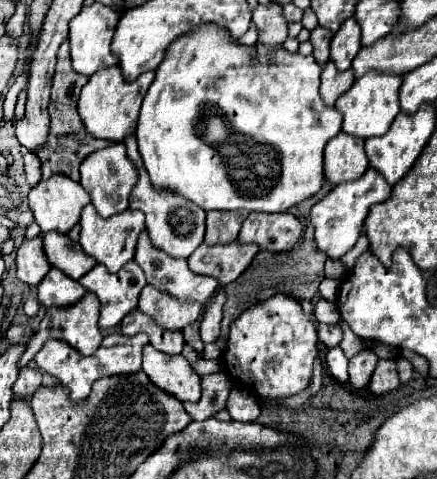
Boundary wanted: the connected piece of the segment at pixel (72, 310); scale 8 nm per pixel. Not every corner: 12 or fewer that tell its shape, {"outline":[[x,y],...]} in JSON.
{"outline":[[99,298],[47,308],[25,348],[25,364],[49,338],[91,356],[103,340]]}

